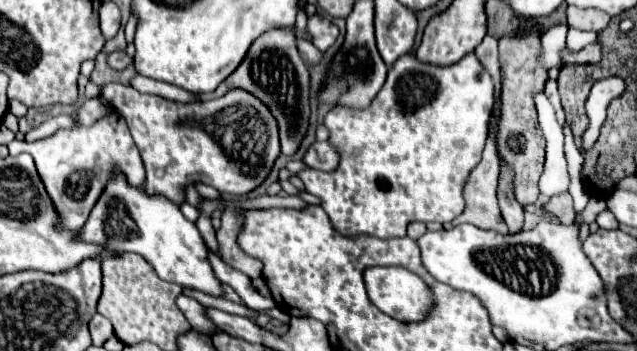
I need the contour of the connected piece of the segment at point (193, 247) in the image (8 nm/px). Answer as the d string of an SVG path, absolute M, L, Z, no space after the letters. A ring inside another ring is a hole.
M120 169L112 171L112 179L106 183L100 201L96 201L76 239L106 247L108 251L138 253L154 267L162 281L170 281L180 287L192 287L214 297L222 295L220 281L212 273L212 267L206 259L206 245L198 235L196 225L190 223L180 213L176 203L164 195L148 195L144 187L130 185Z

